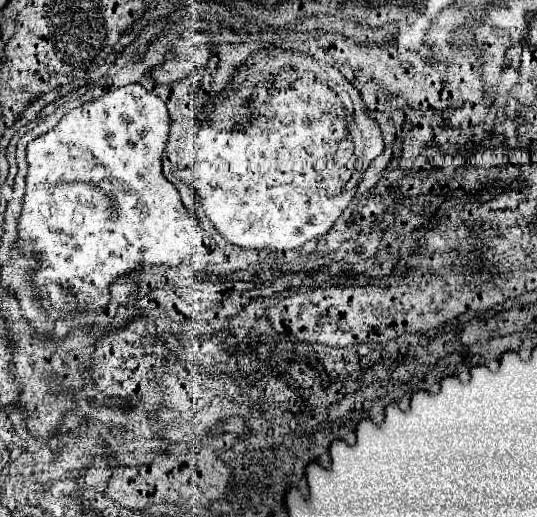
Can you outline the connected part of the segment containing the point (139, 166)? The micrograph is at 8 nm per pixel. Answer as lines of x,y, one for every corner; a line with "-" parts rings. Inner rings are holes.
135,83
71,110
49,133
29,143
29,173
19,221
19,247
41,255
35,283
42,303
54,308
49,309
49,317
55,319
63,312
78,308
99,311
109,303
109,288
117,277
133,271
141,263
181,267
189,253
195,253
199,245
199,219
183,207
179,191
161,173
169,125
171,117
165,103
-
77,183
89,183
99,191
85,189

